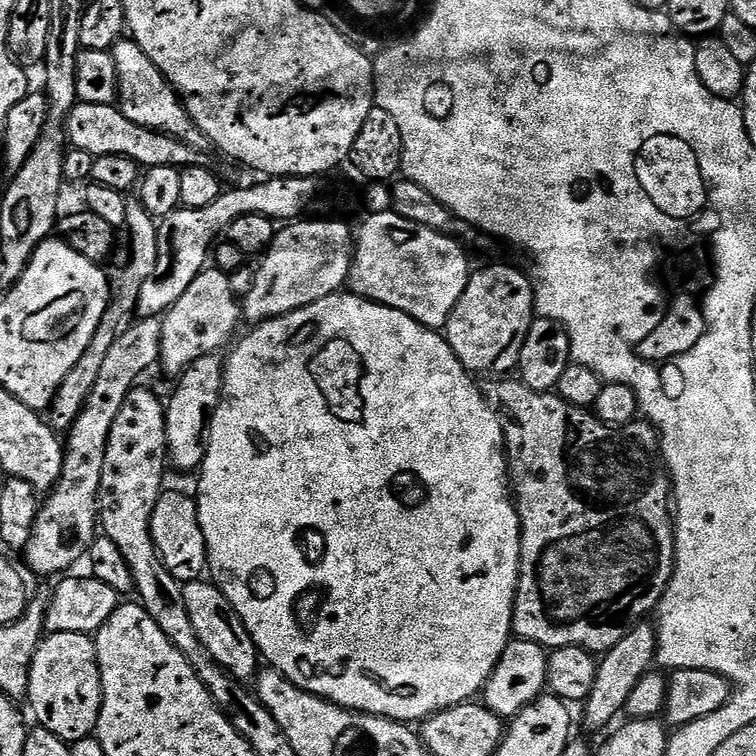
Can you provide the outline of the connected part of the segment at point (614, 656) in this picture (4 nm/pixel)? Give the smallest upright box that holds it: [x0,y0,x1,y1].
[583,622,656,728]

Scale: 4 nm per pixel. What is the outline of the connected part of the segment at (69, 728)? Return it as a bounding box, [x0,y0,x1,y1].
[26,632,102,741]

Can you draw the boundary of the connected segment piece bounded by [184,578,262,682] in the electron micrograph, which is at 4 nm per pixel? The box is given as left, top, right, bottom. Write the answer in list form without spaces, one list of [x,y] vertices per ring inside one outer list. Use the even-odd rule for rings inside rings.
[[[201,578],[184,584],[184,597],[194,634],[202,642],[212,661],[222,666],[222,670],[226,670],[234,679],[241,682],[251,681],[261,667],[262,657],[256,651],[254,638],[250,638],[250,630],[246,630],[242,618],[238,618],[234,606],[230,606],[226,594],[222,594],[222,590],[215,583]]]

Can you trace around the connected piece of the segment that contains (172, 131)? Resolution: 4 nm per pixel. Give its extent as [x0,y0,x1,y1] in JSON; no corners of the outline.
[110,38,210,152]

